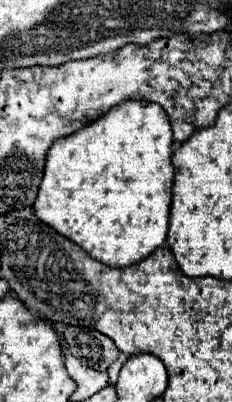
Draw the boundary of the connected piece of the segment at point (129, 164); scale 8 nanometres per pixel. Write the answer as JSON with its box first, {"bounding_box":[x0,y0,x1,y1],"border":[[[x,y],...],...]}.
{"bounding_box":[34,101,174,269],"border":[[[124,101],[88,127],[58,139],[50,147],[34,213],[42,223],[48,223],[54,231],[72,239],[72,243],[80,245],[96,261],[116,269],[136,265],[166,241],[174,183],[172,151],[174,139],[164,109],[158,103]]]}

